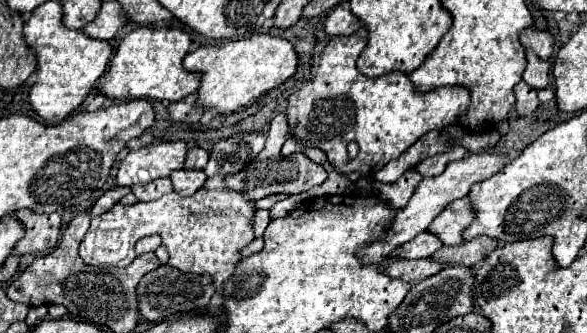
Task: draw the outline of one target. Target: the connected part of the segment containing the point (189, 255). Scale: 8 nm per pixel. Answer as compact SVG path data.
M211 177L193 197L181 197L173 191L149 203L117 203L107 213L93 217L91 227L79 245L79 255L87 265L127 267L135 259L135 243L141 237L157 233L163 239L163 247L169 251L171 267L177 267L183 273L209 275L215 291L221 293L227 279L231 279L231 271L235 271L243 259L241 249L255 239L251 227L253 215L255 207L245 195L231 189L227 191L223 177Z

